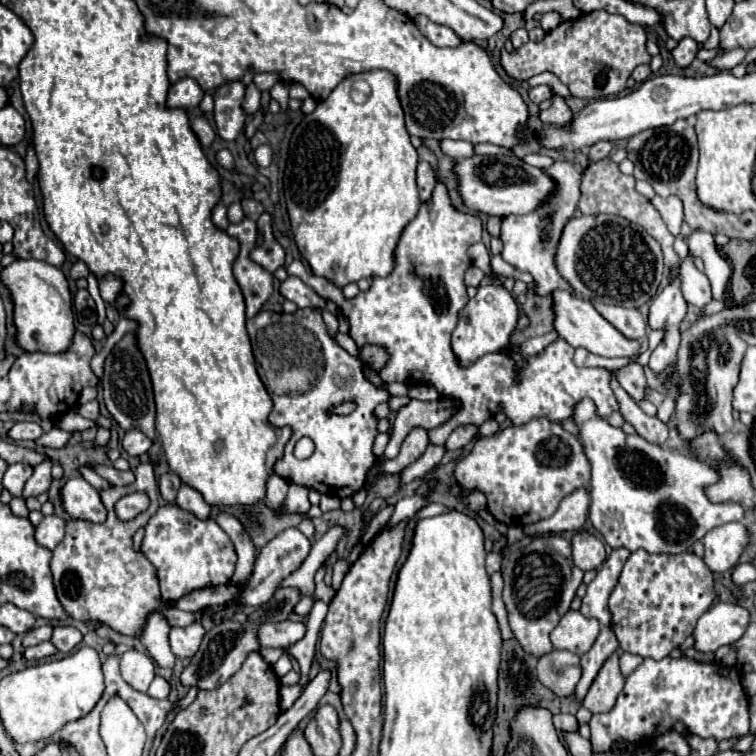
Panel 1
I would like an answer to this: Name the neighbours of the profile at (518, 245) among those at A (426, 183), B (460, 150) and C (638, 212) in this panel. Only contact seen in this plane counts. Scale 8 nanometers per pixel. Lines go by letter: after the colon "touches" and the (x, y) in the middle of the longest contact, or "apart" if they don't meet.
A: apart
B: apart
C: touches (580, 189)

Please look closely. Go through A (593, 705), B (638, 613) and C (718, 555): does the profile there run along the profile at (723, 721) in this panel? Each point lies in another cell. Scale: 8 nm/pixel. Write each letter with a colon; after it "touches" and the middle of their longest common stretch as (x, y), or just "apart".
A: touches (615, 702)
B: touches (657, 659)
C: apart

